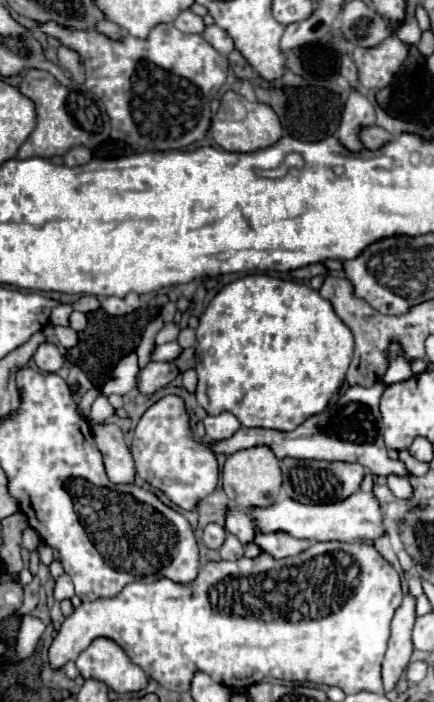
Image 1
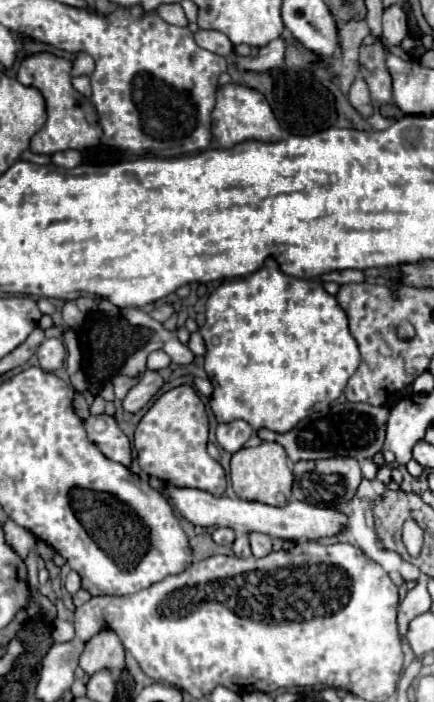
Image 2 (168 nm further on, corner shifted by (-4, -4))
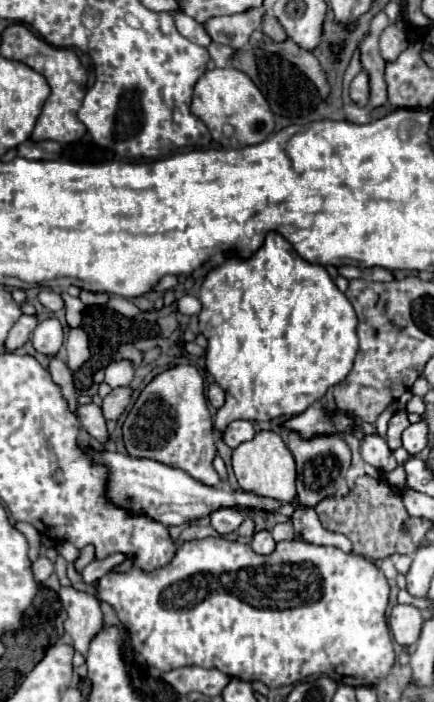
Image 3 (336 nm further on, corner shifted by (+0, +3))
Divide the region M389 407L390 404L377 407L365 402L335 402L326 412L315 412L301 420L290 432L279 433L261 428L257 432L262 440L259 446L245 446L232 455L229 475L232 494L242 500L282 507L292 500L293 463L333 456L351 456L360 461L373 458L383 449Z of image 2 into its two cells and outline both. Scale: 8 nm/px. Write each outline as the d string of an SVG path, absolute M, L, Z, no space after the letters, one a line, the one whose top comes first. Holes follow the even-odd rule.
M365 402L333 403L326 412L315 412L300 421L290 432L279 433L261 428L257 432L262 441L283 446L290 464L299 460L318 460L333 456L351 456L357 460L373 458L381 449L386 437L390 404L383 407Z
M262 441L259 446L245 446L232 455L230 480L234 496L242 500L262 502L272 506L285 506L292 500L294 475L292 464L282 445L276 442Z

